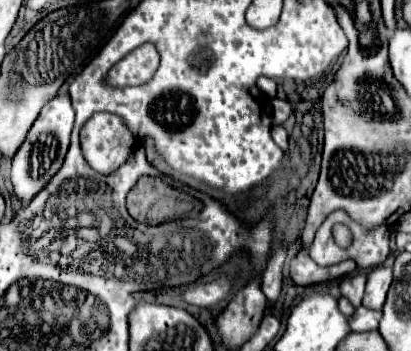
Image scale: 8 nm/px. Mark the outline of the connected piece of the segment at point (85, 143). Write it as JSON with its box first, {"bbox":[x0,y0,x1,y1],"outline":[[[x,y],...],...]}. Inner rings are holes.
{"bbox":[81,113,135,175],"outline":[[[95,113],[81,129],[83,157],[101,175],[119,169],[133,153],[135,143],[135,135],[111,113]]]}

